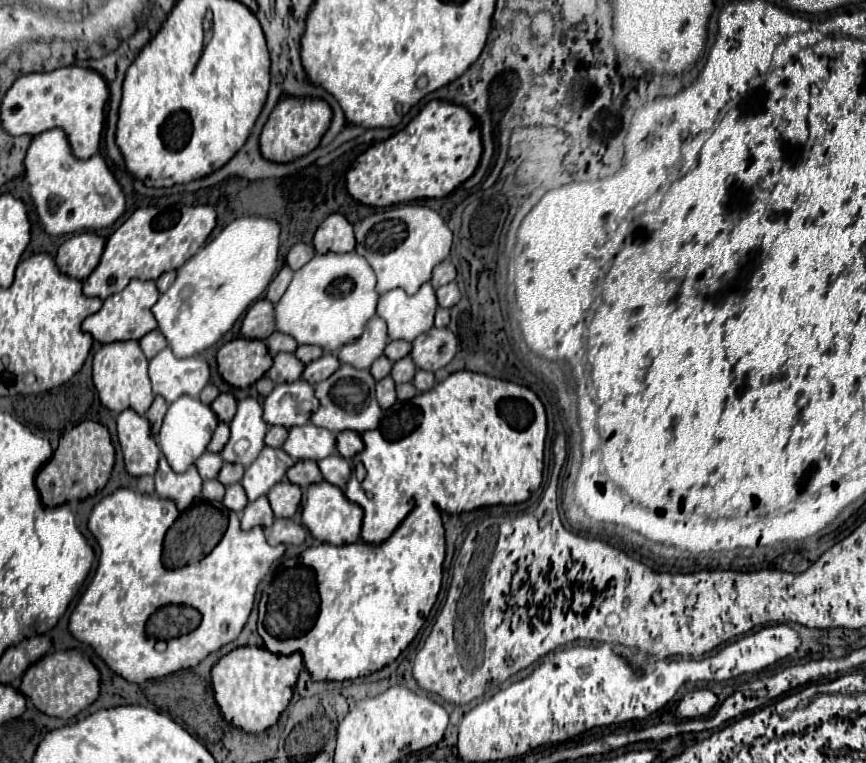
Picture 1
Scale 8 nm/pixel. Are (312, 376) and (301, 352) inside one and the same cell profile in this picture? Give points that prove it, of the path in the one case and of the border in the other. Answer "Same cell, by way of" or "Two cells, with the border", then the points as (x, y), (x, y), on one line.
Two cells, with the border (305, 366), (308, 363), (311, 363), (312, 361), (319, 359), (320, 357), (322, 357), (323, 354), (325, 354)

